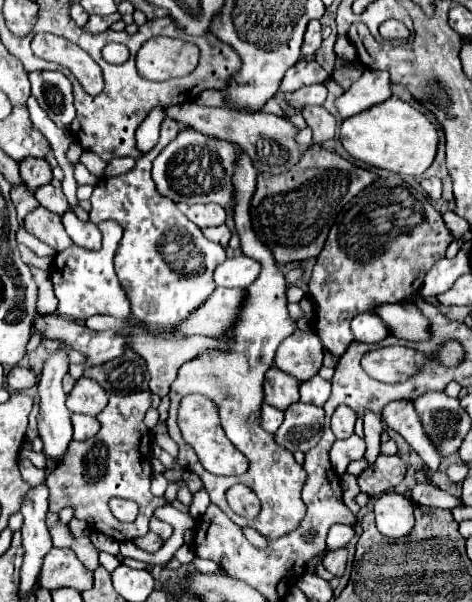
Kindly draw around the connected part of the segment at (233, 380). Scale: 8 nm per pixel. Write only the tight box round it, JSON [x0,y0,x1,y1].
[167,150,305,540]

